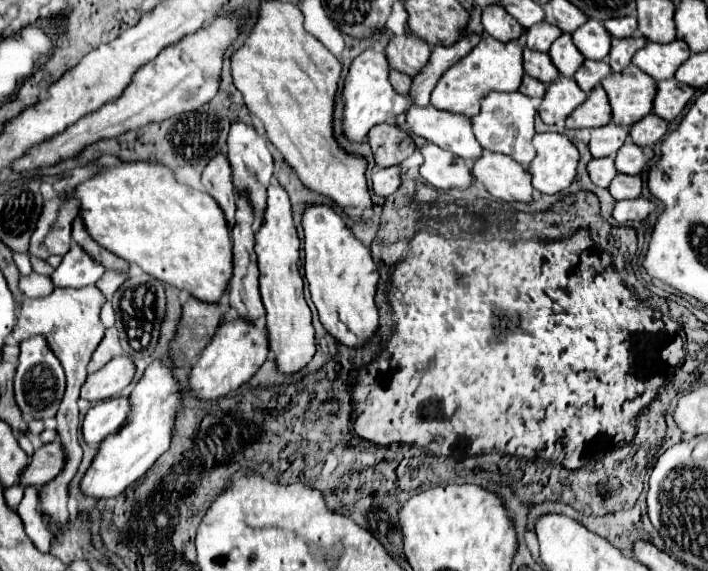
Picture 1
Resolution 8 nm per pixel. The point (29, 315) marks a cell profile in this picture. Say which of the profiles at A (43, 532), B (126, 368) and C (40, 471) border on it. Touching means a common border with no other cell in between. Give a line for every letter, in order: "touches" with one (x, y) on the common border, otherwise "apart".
A: touches (40, 504)
B: touches (82, 384)
C: touches (64, 464)

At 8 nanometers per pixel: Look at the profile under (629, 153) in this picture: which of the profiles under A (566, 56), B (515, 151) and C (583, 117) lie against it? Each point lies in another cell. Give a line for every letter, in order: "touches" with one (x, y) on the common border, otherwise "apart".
A: apart
B: apart
C: apart

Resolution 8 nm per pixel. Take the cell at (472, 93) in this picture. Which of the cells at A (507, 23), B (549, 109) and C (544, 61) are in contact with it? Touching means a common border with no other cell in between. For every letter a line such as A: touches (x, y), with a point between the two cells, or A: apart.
A: touches (500, 40)
B: apart
C: touches (522, 61)

